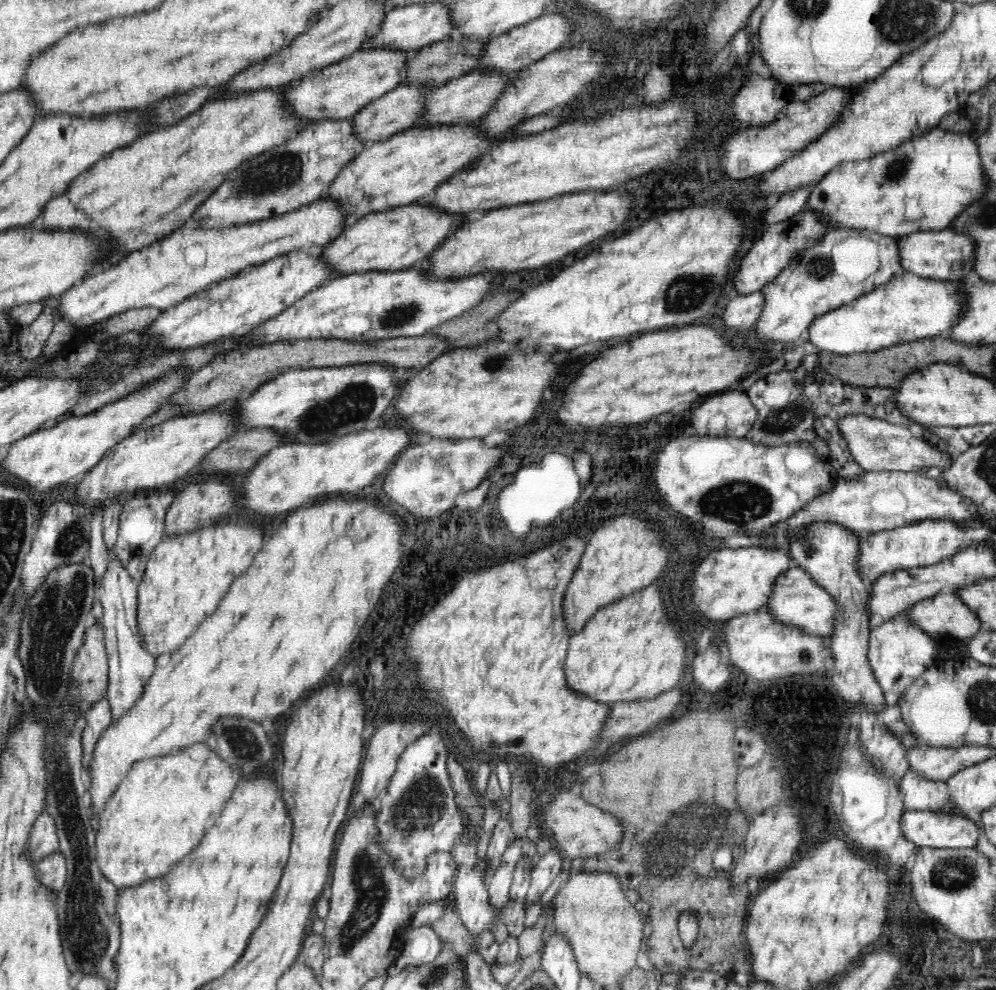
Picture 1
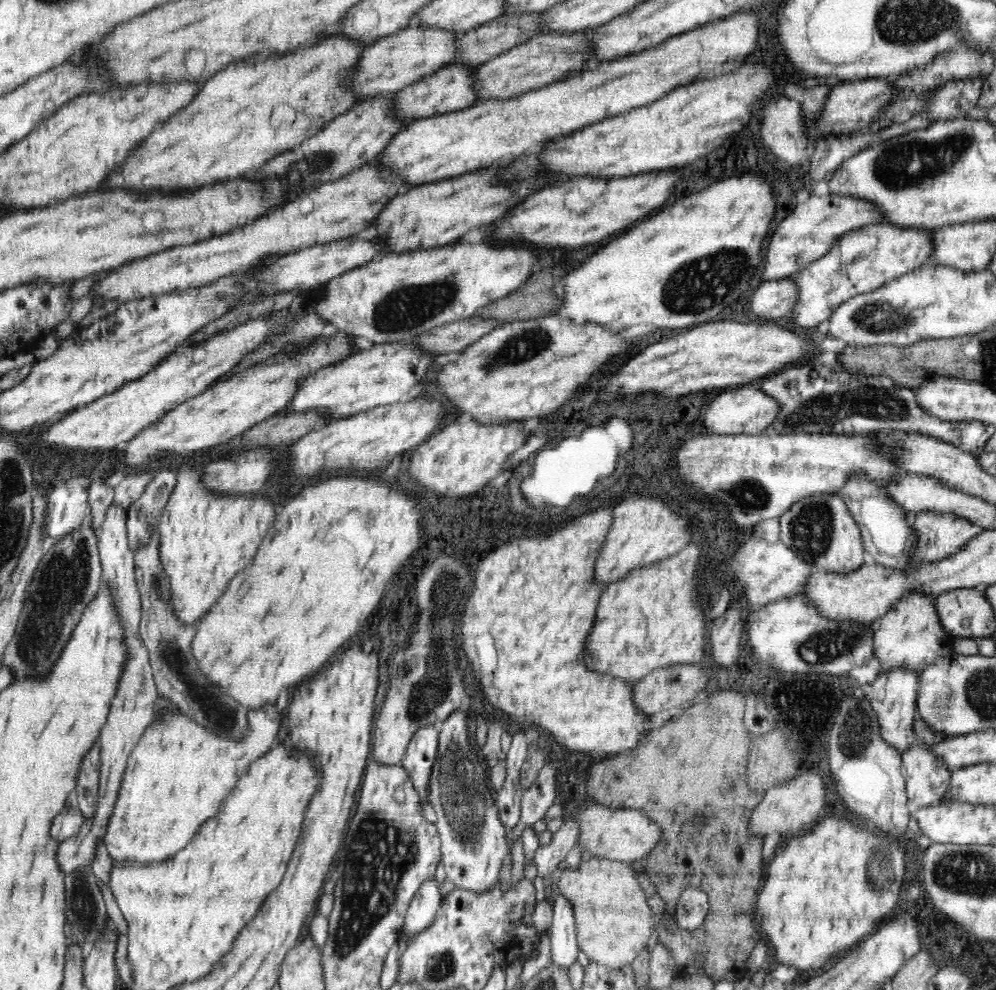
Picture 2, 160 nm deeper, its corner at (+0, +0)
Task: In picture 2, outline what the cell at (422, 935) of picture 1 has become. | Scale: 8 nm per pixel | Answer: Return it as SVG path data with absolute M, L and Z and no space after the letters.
M430 878L422 884L409 906L402 930L408 942L415 934L433 923L441 898L440 887L435 878Z

